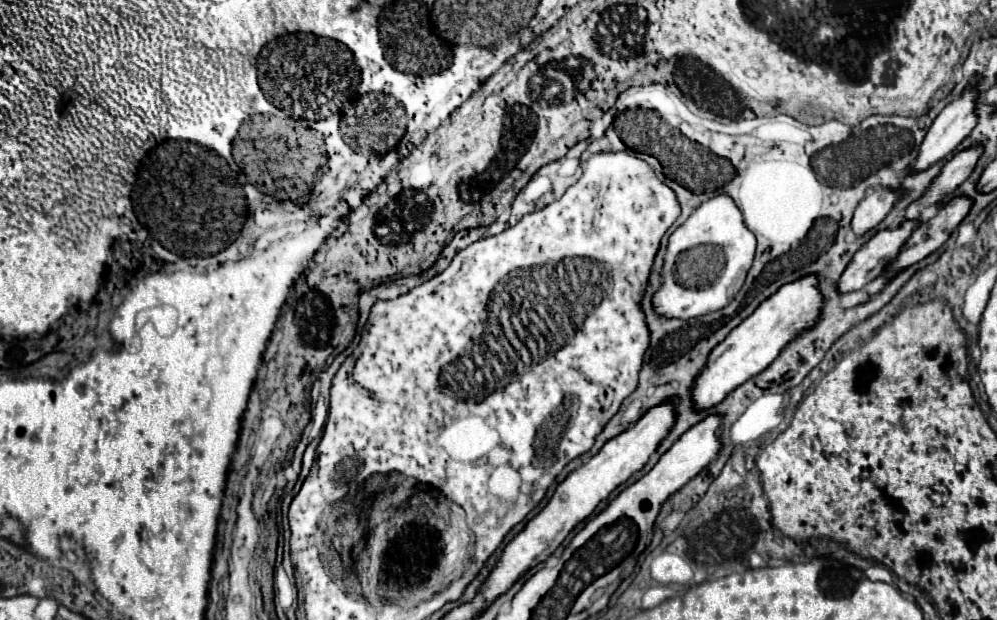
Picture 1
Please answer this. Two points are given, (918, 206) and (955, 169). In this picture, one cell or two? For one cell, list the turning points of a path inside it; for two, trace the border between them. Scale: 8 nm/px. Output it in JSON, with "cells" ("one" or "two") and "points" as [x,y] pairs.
{"cells":"one","points":[[938,187]]}

